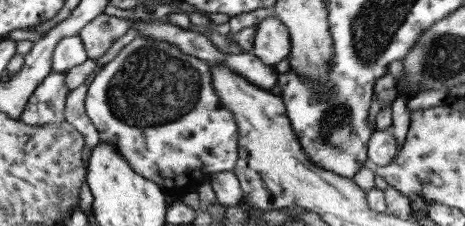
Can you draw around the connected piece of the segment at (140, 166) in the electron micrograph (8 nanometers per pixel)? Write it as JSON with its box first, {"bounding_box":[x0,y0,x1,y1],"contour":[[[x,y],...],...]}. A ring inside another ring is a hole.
{"bounding_box":[84,35,238,196],"contour":[[[138,35],[129,44],[126,44],[124,48],[119,50],[112,60],[103,64],[87,86],[84,110],[86,116],[92,121],[94,128],[97,130],[99,141],[114,145],[117,148],[117,152],[121,154],[121,157],[124,157],[124,160],[128,162],[130,168],[136,172],[136,174],[139,174],[149,182],[154,182],[166,196],[181,196],[185,192],[194,190],[199,184],[208,181],[212,173],[231,171],[238,156],[236,152],[237,126],[235,118],[233,118],[231,111],[228,110],[226,106],[223,106],[223,102],[220,102],[216,96],[215,90],[212,88],[210,82],[207,62],[198,60],[193,56],[182,54],[176,47],[172,46],[172,44],[164,41]]]}

